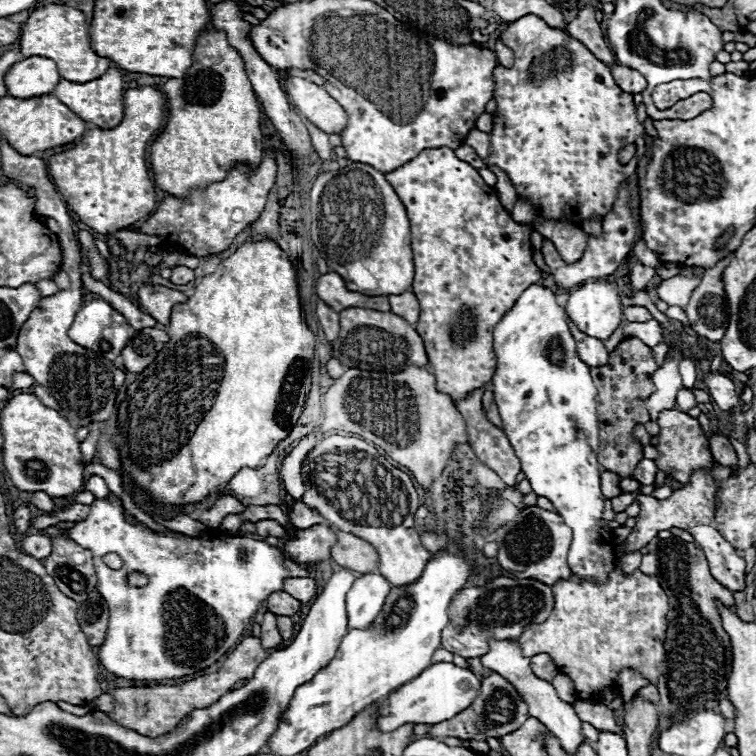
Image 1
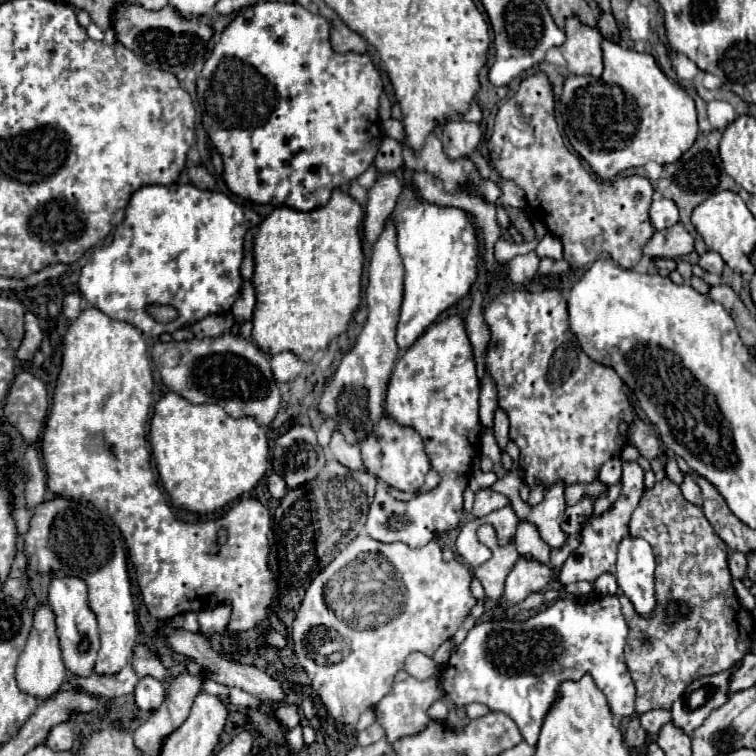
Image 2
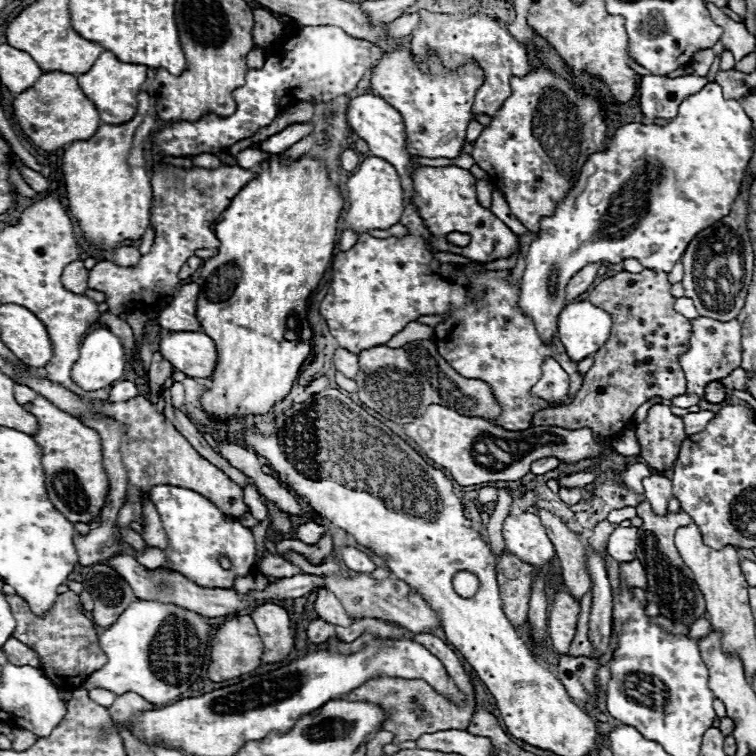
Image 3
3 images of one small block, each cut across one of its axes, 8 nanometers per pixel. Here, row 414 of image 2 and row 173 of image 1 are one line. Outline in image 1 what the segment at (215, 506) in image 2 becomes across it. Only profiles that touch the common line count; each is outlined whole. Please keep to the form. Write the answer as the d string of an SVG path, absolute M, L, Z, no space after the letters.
M204 30L192 54L192 66L184 72L182 78L172 78L164 84L164 94L168 96L170 116L164 132L150 146L150 164L154 172L154 182L160 190L170 196L186 198L190 190L204 190L212 182L220 182L228 176L228 172L236 166L250 166L256 170L262 162L262 132L260 132L260 102L256 100L252 86L244 74L244 62L240 54L230 48L224 32L220 30Z

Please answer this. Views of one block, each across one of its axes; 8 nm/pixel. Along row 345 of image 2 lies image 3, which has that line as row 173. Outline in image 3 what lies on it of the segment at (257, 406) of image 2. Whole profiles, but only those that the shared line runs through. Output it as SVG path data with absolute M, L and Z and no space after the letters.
M162 164L154 170L152 176L152 228L156 230L154 246L148 254L140 258L140 264L134 268L120 268L112 262L98 262L90 270L88 286L92 290L104 292L108 312L124 314L136 306L154 304L162 296L170 296L180 278L178 272L184 262L194 256L198 248L218 248L220 240L214 234L216 218L230 206L232 198L254 178L252 170L240 166L220 166L214 170L192 168L180 170L168 164Z

